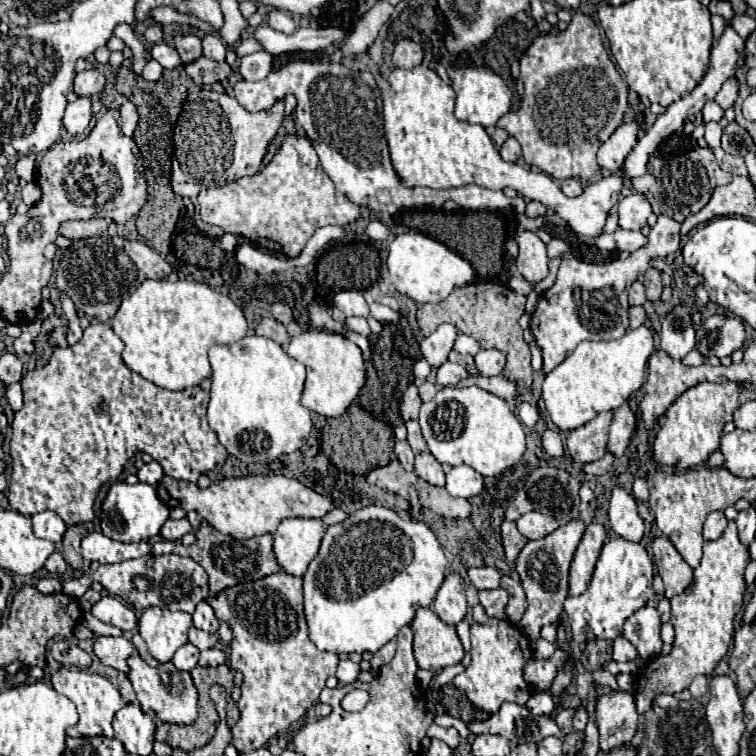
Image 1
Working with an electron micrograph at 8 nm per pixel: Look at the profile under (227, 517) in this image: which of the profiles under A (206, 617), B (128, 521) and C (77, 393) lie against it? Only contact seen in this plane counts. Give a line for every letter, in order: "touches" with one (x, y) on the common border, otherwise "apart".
A: apart
B: touches (161, 499)
C: touches (179, 479)

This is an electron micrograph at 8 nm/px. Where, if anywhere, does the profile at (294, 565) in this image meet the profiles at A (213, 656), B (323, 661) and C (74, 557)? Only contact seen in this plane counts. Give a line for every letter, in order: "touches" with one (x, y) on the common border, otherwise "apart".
A: apart
B: touches (290, 573)
C: apart

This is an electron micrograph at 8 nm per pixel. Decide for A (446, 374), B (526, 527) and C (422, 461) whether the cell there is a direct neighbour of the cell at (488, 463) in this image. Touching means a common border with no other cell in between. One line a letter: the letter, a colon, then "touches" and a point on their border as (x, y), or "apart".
A: touches (446, 386)
B: apart
C: touches (434, 457)

